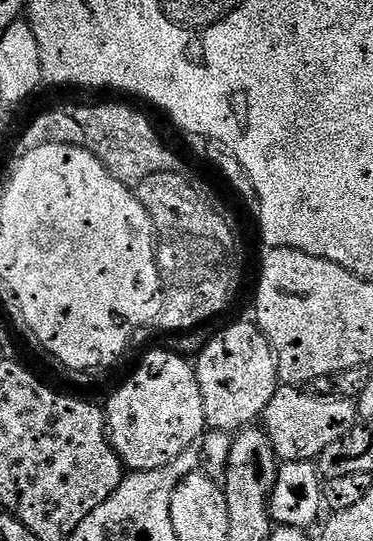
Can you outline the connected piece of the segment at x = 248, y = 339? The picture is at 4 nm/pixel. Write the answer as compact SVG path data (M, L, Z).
M256 323L233 324L226 332L213 336L195 359L199 394L203 396L203 414L212 430L236 434L264 417L267 402L279 387L277 358Z

